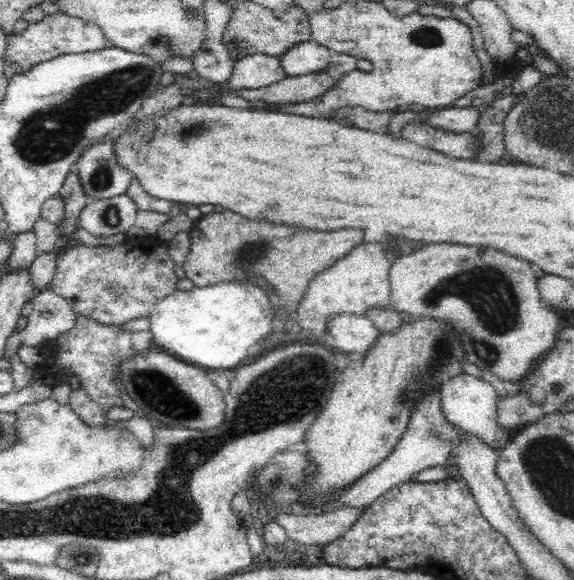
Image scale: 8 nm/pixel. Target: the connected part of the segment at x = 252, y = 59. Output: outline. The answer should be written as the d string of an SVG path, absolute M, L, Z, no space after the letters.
M256 53L234 63L227 86L236 88L264 88L288 77L282 68L281 57Z

